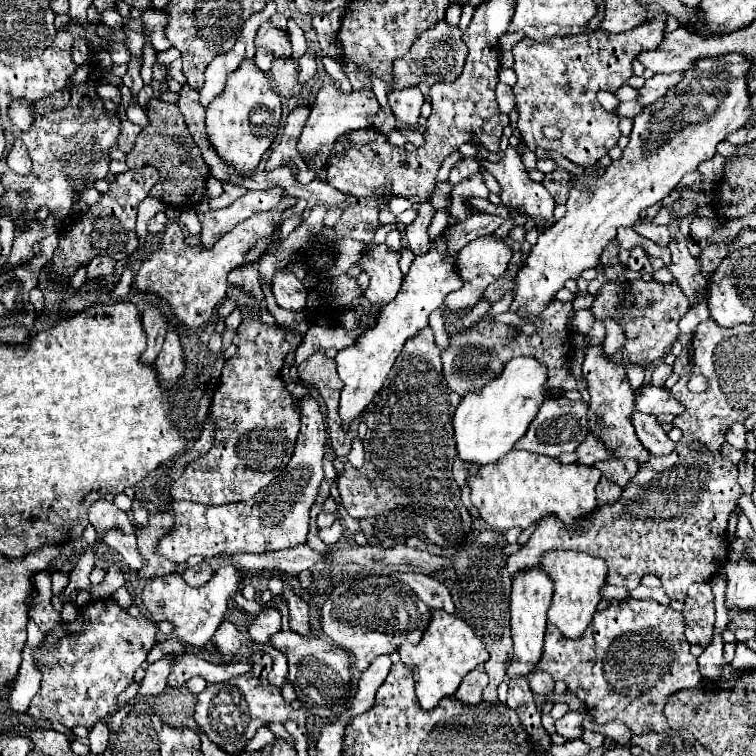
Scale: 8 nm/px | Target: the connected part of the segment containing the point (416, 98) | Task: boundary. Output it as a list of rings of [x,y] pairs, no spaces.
[[[418,87],[398,89],[398,91],[390,93],[390,107],[392,107],[396,119],[400,119],[406,125],[416,125],[422,103],[424,103],[424,95],[420,93]]]

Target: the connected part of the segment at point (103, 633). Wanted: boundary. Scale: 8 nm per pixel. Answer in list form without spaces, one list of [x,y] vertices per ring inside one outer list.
[[[100,599],[98,603],[82,607],[76,621],[62,622],[55,627],[54,631],[46,635],[42,651],[36,653],[38,661],[42,663],[42,683],[40,693],[36,693],[30,703],[30,713],[36,715],[36,719],[60,721],[68,729],[74,729],[76,725],[92,729],[96,721],[118,711],[116,697],[134,681],[134,673],[138,667],[142,667],[148,651],[156,645],[156,633],[154,621],[146,617],[130,617],[124,609],[120,609],[120,605],[112,605],[108,599]]]

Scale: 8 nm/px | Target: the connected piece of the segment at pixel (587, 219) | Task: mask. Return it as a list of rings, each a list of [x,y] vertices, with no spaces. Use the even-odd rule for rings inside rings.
[[[716,57],[716,61],[698,61],[696,69],[686,71],[684,79],[676,87],[672,87],[660,101],[648,105],[640,115],[634,117],[630,143],[618,161],[612,161],[602,175],[584,173],[570,179],[566,215],[540,233],[538,243],[532,247],[524,267],[520,267],[514,279],[514,303],[510,307],[512,313],[516,313],[524,321],[534,321],[556,299],[556,293],[564,287],[568,279],[578,279],[582,271],[594,269],[600,263],[604,249],[610,241],[616,239],[618,227],[632,227],[642,209],[670,195],[686,173],[696,171],[702,161],[716,155],[716,145],[724,141],[726,135],[744,127],[744,123],[750,119],[748,91],[744,81],[750,65],[752,63],[742,61],[742,57]]]

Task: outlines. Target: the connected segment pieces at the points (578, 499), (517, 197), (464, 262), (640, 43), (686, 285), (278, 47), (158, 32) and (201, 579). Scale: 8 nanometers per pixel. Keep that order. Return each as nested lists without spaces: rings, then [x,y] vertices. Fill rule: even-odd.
[[[512,449],[512,453],[508,453],[508,457],[502,457],[498,463],[482,465],[476,475],[468,477],[468,485],[472,489],[472,503],[480,511],[480,517],[492,529],[506,531],[510,527],[526,529],[528,525],[540,521],[544,515],[556,515],[566,525],[570,525],[578,517],[590,515],[596,509],[596,505],[598,505],[594,487],[598,485],[600,475],[602,473],[594,465],[578,465],[578,463],[564,465],[558,459],[552,459],[552,457],[546,457],[546,455],[536,455],[536,453]]]
[[[508,147],[498,163],[492,163],[484,157],[480,157],[480,163],[500,183],[500,199],[506,207],[514,207],[524,215],[552,223],[552,211],[556,207],[554,199],[542,183],[530,181],[528,169],[514,147]]]
[[[490,233],[490,235],[478,237],[476,241],[468,243],[464,249],[460,249],[458,257],[460,257],[460,277],[464,277],[464,287],[446,297],[444,307],[452,309],[452,311],[468,309],[478,303],[478,299],[486,291],[486,287],[490,283],[494,283],[508,269],[508,263],[512,259],[512,249],[506,245],[504,239],[496,239],[496,235]]]
[[[658,15],[624,33],[608,33],[598,29],[592,33],[554,37],[546,43],[536,43],[528,37],[516,43],[512,49],[514,71],[518,75],[514,95],[520,111],[518,129],[526,147],[530,151],[536,151],[538,147],[558,151],[582,167],[590,167],[600,157],[608,155],[608,151],[620,139],[618,115],[602,109],[596,101],[596,93],[600,89],[616,93],[628,83],[636,55],[652,51],[656,45],[660,45],[664,37],[664,21],[666,15]],[[550,125],[560,131],[560,139],[548,139],[544,135],[542,129]]]
[[[672,217],[672,221],[668,223],[668,229],[672,233],[672,241],[668,245],[670,251],[672,251],[672,263],[670,263],[668,271],[674,275],[674,279],[678,281],[680,289],[684,291],[684,295],[694,305],[694,299],[696,299],[694,295],[696,295],[696,291],[704,289],[706,279],[698,271],[696,259],[688,251],[686,237],[680,233],[680,217]]]
[[[260,29],[260,31],[258,31],[256,45],[264,45],[264,47],[270,49],[276,57],[288,57],[288,55],[292,55],[292,45],[290,45],[290,39],[288,39],[288,33],[286,33],[286,31]]]
[[[148,9],[148,13],[142,13],[142,21],[146,25],[146,41],[156,51],[166,51],[172,47],[172,43],[166,37],[166,25],[168,25],[168,11],[166,9]]]
[[[202,561],[202,563],[194,565],[194,567],[184,569],[182,577],[184,577],[184,581],[186,581],[188,585],[200,587],[200,585],[204,585],[206,581],[212,579],[212,573],[214,573],[214,569],[210,567],[210,563],[208,563],[208,561]]]

